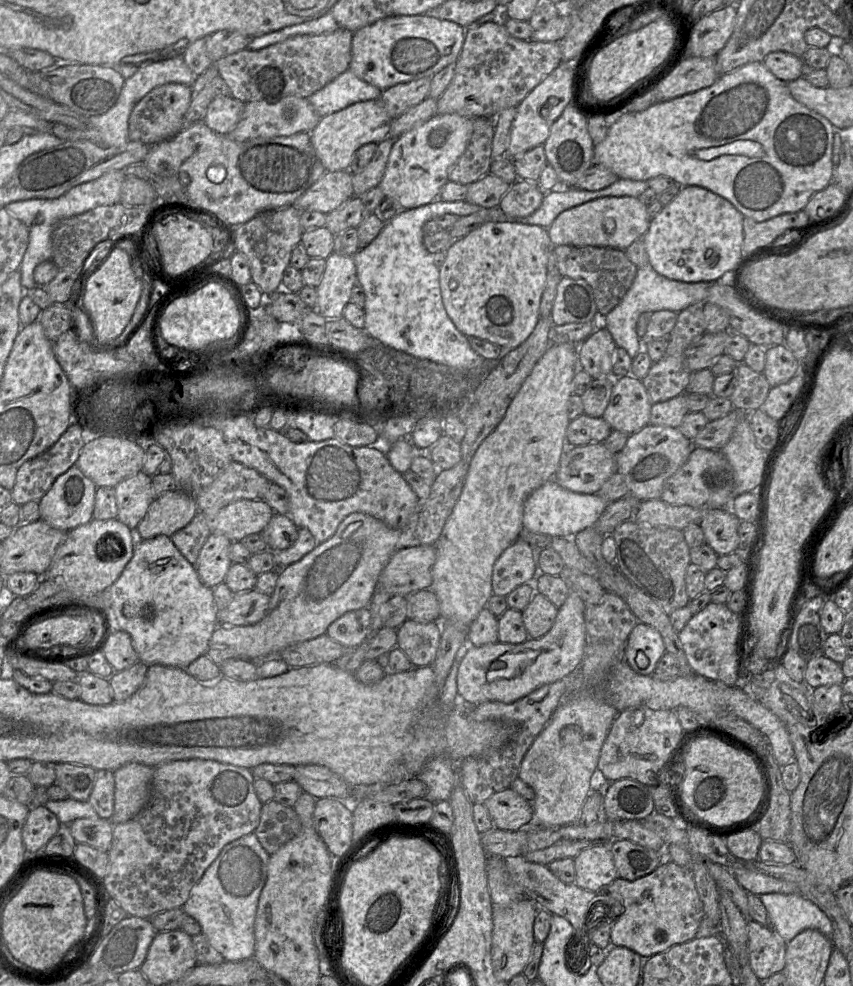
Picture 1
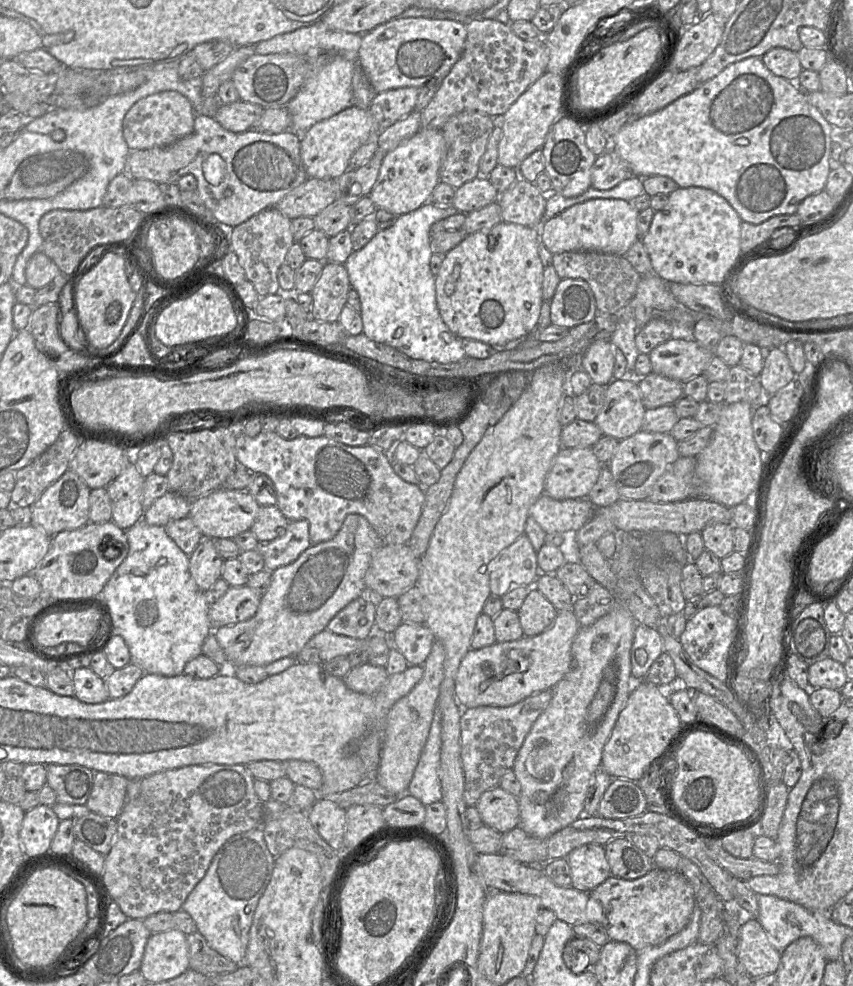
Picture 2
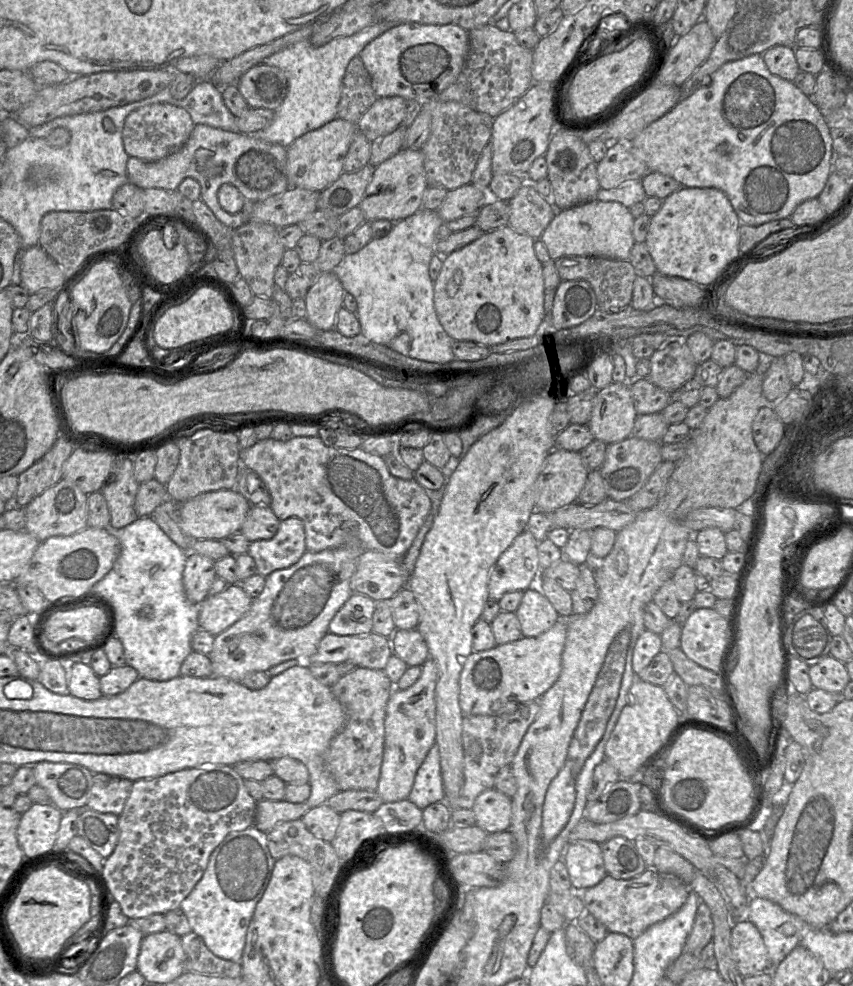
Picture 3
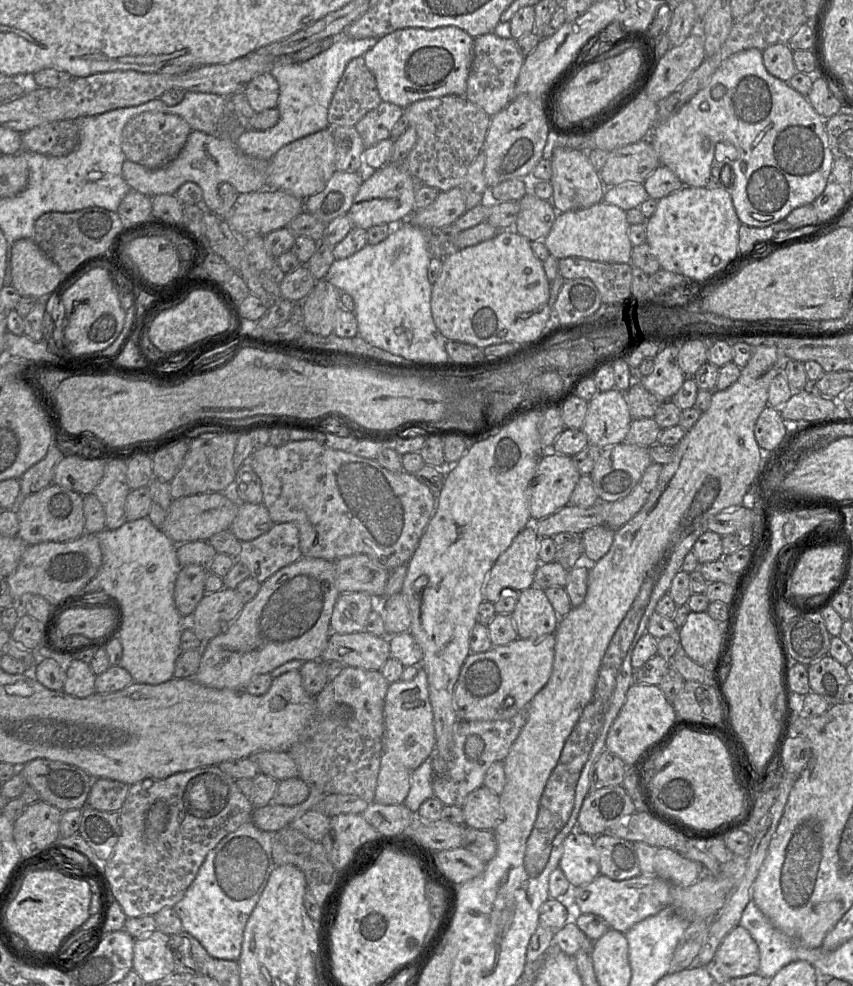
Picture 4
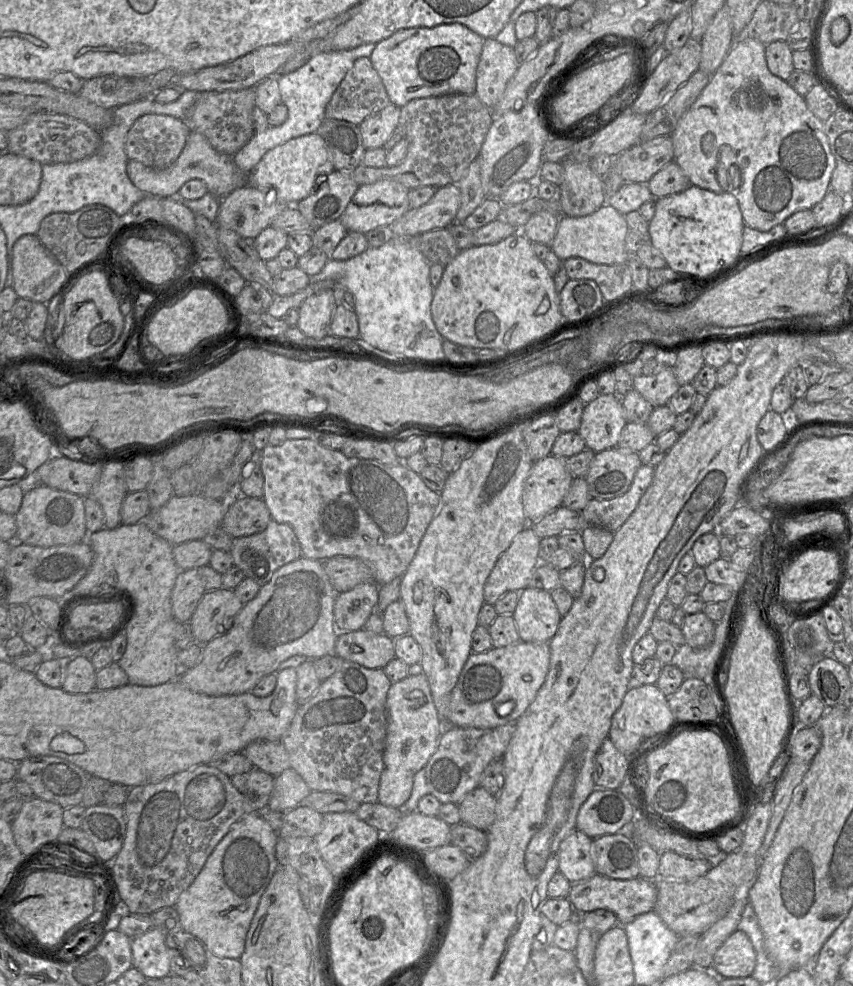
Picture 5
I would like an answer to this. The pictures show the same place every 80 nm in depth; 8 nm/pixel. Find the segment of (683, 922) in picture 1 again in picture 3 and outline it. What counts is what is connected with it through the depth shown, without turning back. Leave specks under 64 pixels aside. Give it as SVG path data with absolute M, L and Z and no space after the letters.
M647 868L639 876L628 880L614 879L607 874L597 885L579 894L586 913L599 920L608 932L623 934L634 940L653 924L677 912L690 892L689 885L676 876L661 874L653 868Z

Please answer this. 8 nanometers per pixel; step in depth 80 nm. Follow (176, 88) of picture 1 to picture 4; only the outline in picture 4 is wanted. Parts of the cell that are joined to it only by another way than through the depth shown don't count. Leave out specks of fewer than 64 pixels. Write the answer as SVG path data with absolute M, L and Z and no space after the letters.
M144 112L132 118L122 132L122 151L126 159L149 169L172 162L182 151L192 129L182 117L161 112Z

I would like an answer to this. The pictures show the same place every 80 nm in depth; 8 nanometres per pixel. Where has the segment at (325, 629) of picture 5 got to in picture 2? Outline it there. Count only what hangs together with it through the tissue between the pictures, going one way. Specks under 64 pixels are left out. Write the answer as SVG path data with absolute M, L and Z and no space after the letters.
M349 514L331 540L310 546L294 562L274 570L269 589L261 596L255 615L246 621L214 630L228 660L227 670L240 665L266 666L284 657L296 657L312 637L327 629L328 623L340 610L367 595L364 577L374 552L381 545L379 536L364 516Z

